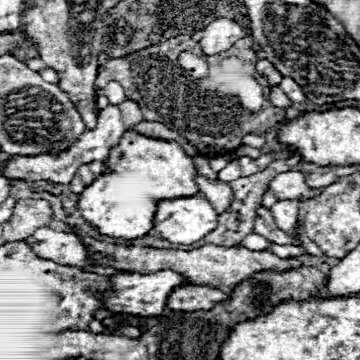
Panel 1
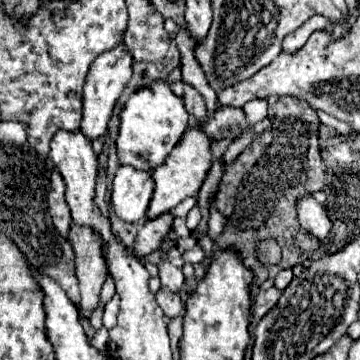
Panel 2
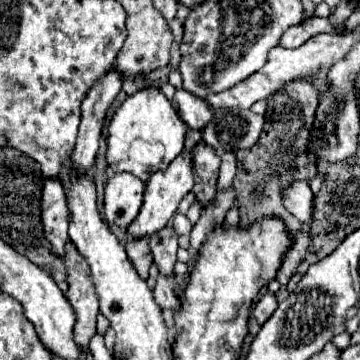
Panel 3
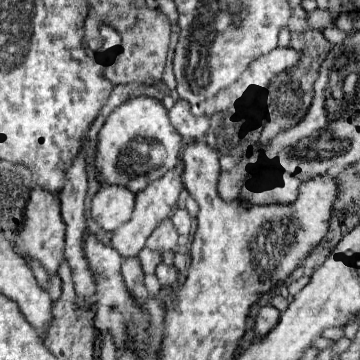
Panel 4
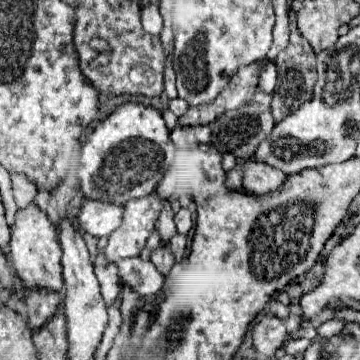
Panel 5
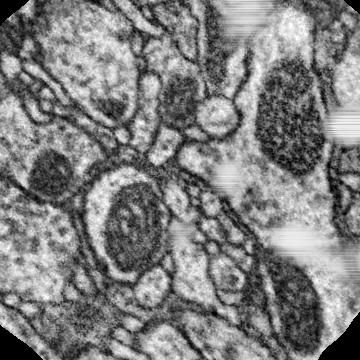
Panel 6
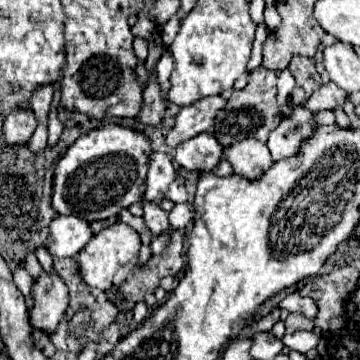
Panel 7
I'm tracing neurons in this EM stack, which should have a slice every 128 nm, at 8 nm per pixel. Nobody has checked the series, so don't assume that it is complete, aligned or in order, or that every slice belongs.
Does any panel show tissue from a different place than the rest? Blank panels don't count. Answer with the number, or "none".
none

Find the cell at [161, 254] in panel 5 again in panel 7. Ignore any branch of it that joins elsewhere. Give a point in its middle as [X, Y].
[156, 219]

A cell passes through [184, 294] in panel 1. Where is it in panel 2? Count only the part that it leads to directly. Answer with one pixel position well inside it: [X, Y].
[59, 209]

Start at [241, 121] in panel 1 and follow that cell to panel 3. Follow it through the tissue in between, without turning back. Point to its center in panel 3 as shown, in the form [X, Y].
[280, 158]

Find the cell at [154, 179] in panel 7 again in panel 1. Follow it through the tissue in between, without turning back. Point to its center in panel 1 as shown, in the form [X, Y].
[287, 185]

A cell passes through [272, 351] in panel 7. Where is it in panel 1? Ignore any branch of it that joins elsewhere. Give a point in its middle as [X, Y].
[294, 91]

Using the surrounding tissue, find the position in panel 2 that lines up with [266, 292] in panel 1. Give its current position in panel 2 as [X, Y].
[64, 261]

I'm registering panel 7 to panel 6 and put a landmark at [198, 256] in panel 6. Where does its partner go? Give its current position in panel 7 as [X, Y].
[133, 243]

